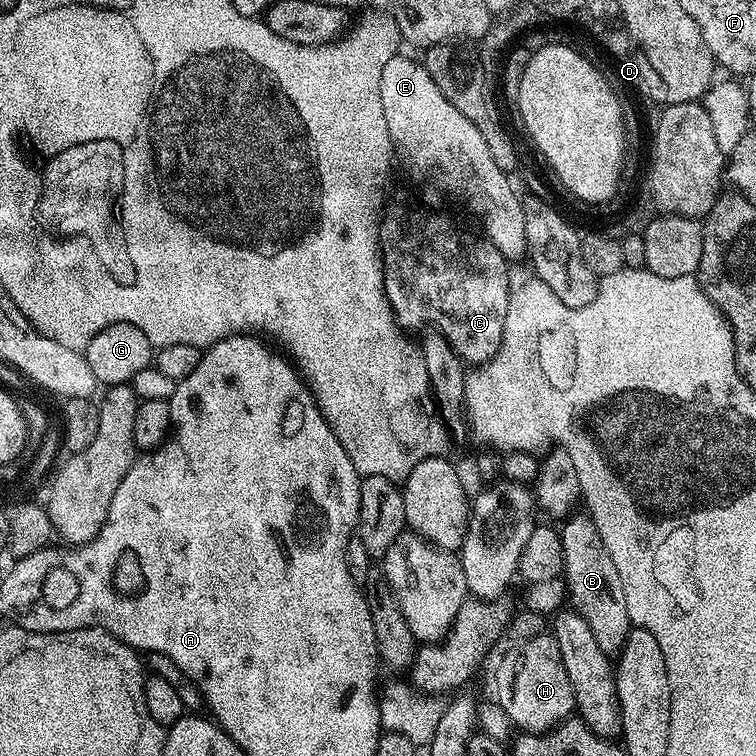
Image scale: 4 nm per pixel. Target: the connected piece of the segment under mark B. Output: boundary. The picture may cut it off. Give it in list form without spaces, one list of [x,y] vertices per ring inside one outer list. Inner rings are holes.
[[[573,514],[559,525],[561,554],[563,556],[562,579],[566,585],[566,596],[571,607],[590,626],[598,646],[609,654],[619,653],[624,647],[632,620],[626,614],[626,594],[622,590],[622,578],[614,566],[614,558],[606,550],[598,534],[598,526],[587,514]]]

